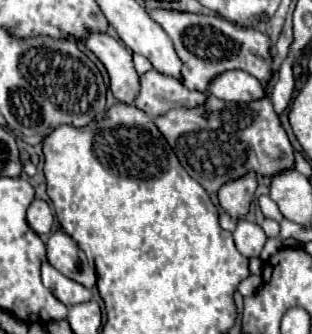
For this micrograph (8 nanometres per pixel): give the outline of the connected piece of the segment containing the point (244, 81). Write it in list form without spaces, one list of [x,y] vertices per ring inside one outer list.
[[[232,70],[216,76],[216,80],[212,80],[212,84],[208,86],[208,94],[228,102],[250,102],[262,98],[264,88],[252,74]]]

